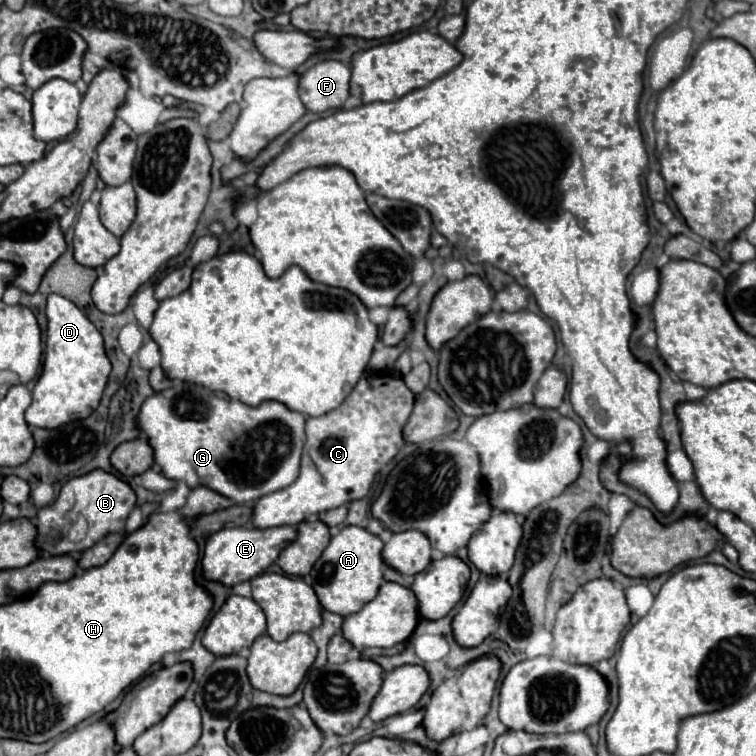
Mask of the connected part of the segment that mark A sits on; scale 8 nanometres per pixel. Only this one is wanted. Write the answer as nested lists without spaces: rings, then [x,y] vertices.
[[[346,526],[342,528],[326,546],[322,556],[318,558],[316,566],[310,572],[312,588],[320,600],[320,606],[328,612],[350,616],[358,612],[364,604],[368,604],[380,590],[384,576],[382,576],[382,552],[384,542],[370,534],[366,528],[360,526]]]

